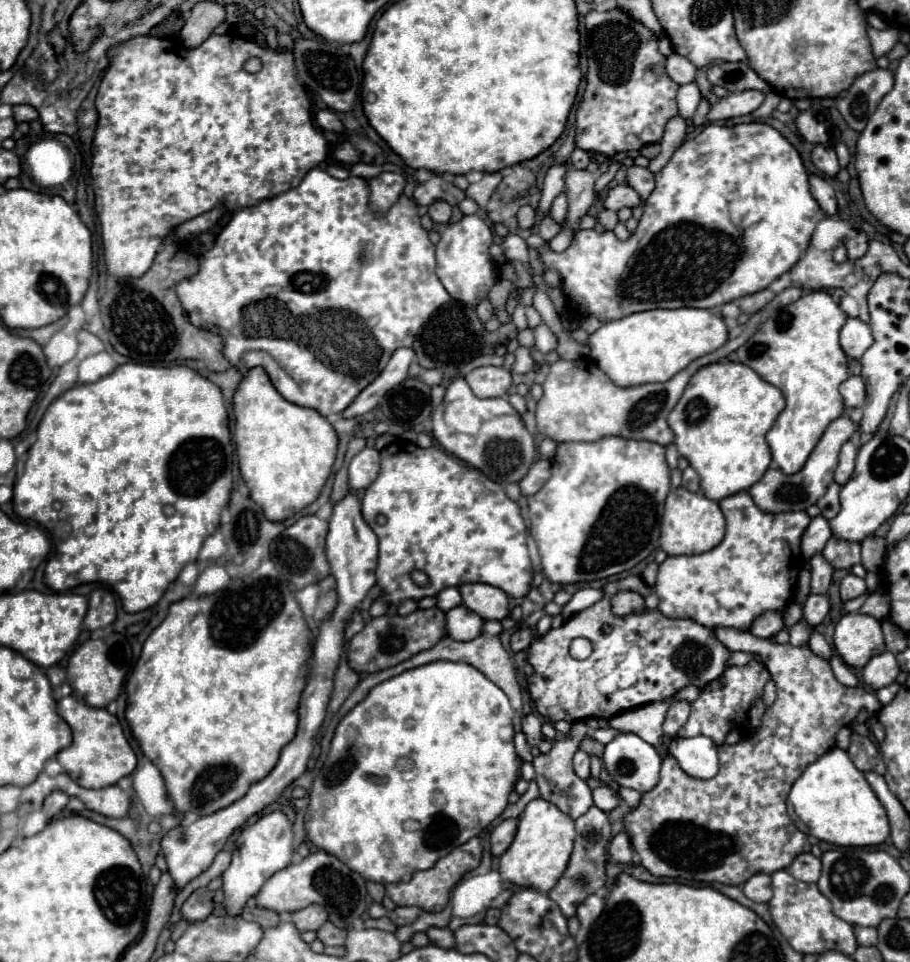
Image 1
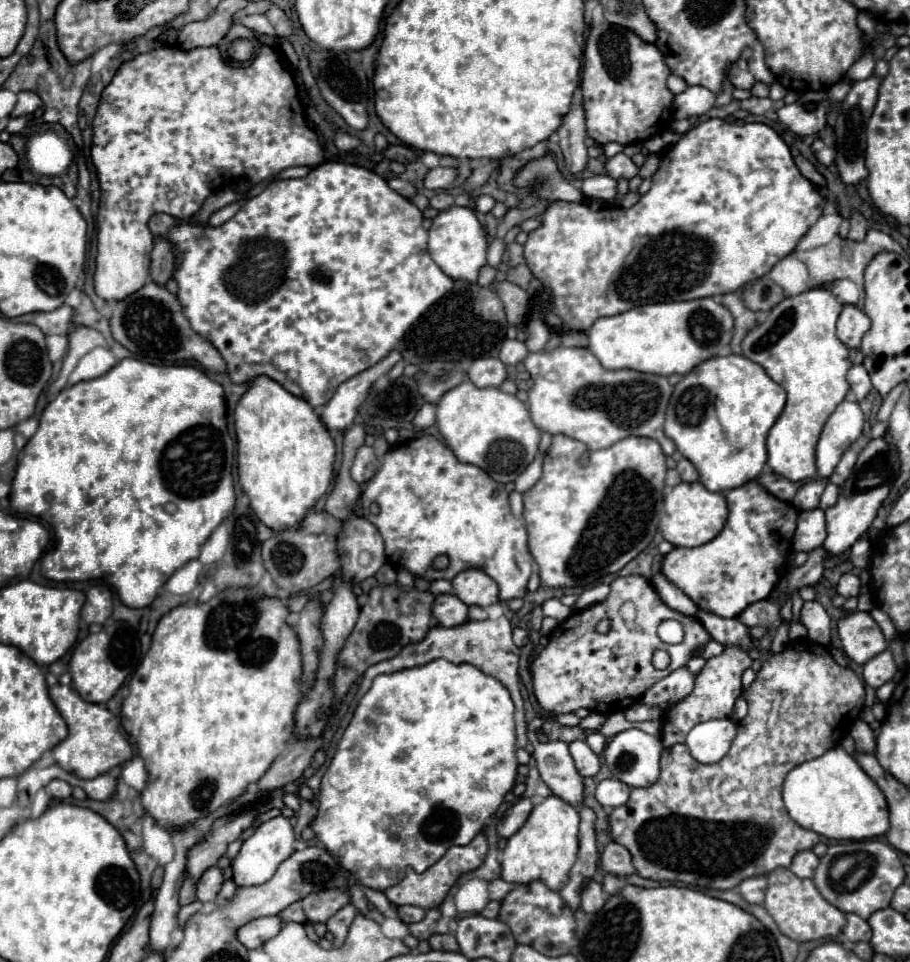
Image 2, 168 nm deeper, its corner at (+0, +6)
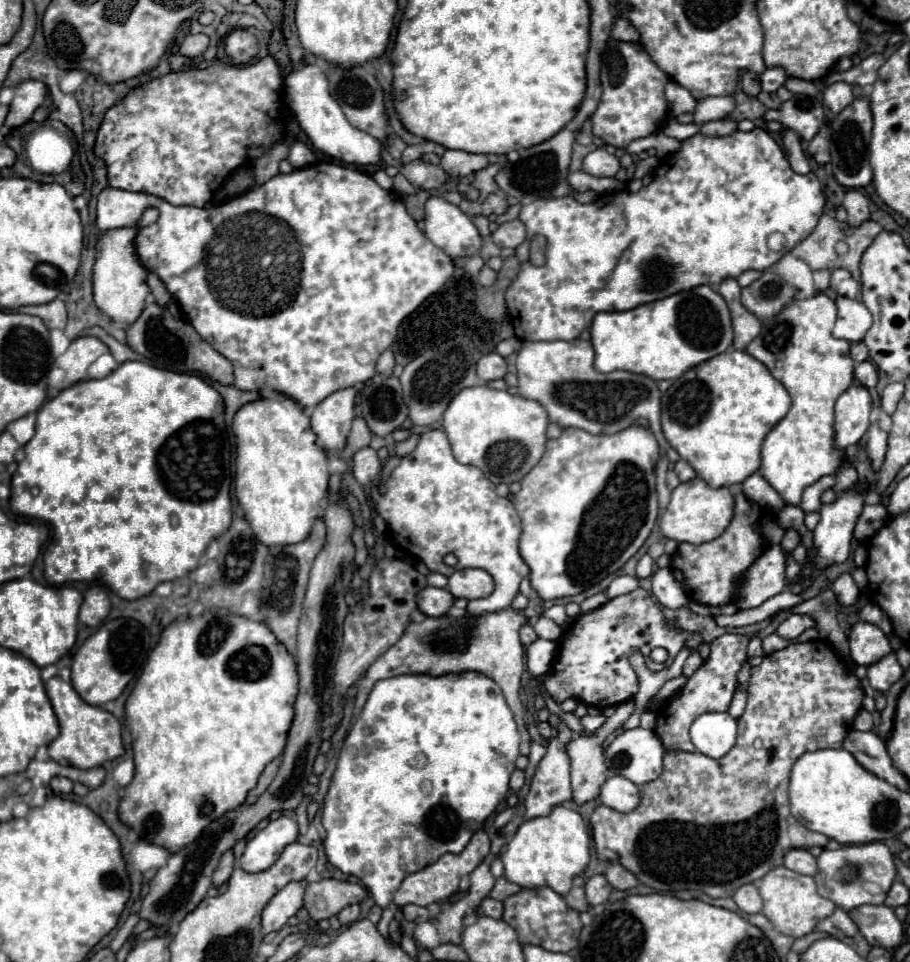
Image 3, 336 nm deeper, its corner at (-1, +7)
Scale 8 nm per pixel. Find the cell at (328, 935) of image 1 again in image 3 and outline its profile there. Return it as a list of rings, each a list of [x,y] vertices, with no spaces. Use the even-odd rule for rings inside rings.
[[[352,904],[352,906],[346,906],[346,908],[338,914],[338,920],[340,920],[344,926],[348,926],[348,924],[352,924],[352,922],[358,920],[358,914],[360,914],[360,906],[358,906],[358,904]]]

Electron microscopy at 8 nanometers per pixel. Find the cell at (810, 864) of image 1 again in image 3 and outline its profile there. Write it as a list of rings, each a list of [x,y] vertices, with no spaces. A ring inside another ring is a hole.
[[[796,848],[796,850],[790,850],[784,858],[784,866],[798,872],[798,874],[808,874],[808,876],[814,876],[818,872],[818,864],[816,864],[816,858],[804,850],[804,848]]]

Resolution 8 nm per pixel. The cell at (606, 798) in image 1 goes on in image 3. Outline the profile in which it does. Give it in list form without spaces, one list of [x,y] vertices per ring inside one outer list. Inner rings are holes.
[[[610,776],[598,794],[600,802],[618,812],[630,812],[640,802],[640,788],[624,776]]]

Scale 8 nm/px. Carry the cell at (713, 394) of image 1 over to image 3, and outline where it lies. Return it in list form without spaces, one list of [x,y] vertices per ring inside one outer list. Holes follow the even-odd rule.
[[[728,350],[714,356],[714,360],[688,370],[684,376],[672,382],[668,392],[662,396],[662,430],[680,458],[686,460],[712,488],[742,484],[750,474],[758,472],[762,462],[762,442],[766,434],[786,416],[790,404],[792,400],[786,388],[770,374],[762,362],[754,360],[754,356],[746,352]]]

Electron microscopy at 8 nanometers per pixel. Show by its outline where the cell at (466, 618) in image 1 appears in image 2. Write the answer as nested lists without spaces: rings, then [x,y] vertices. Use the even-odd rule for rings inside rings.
[[[453,593],[435,597],[433,601],[433,617],[443,627],[455,627],[467,621],[467,605],[455,597]]]

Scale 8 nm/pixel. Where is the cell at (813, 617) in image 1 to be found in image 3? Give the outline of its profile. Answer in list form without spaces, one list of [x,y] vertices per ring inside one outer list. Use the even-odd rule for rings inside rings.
[[[790,614],[788,620],[784,620],[778,626],[776,634],[780,634],[782,638],[796,638],[798,634],[802,634],[804,630],[814,628],[814,626],[816,626],[816,620],[812,616],[808,616],[808,614]]]

